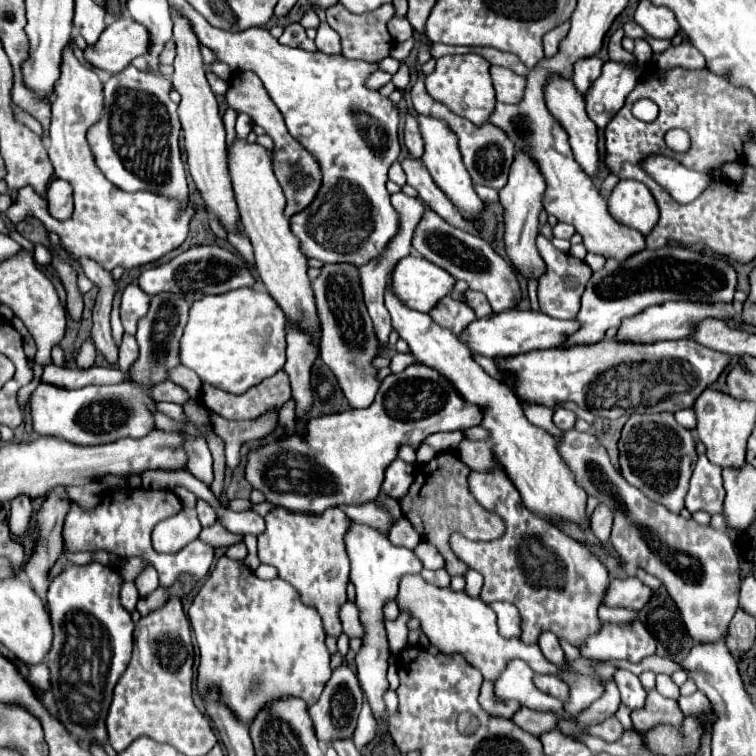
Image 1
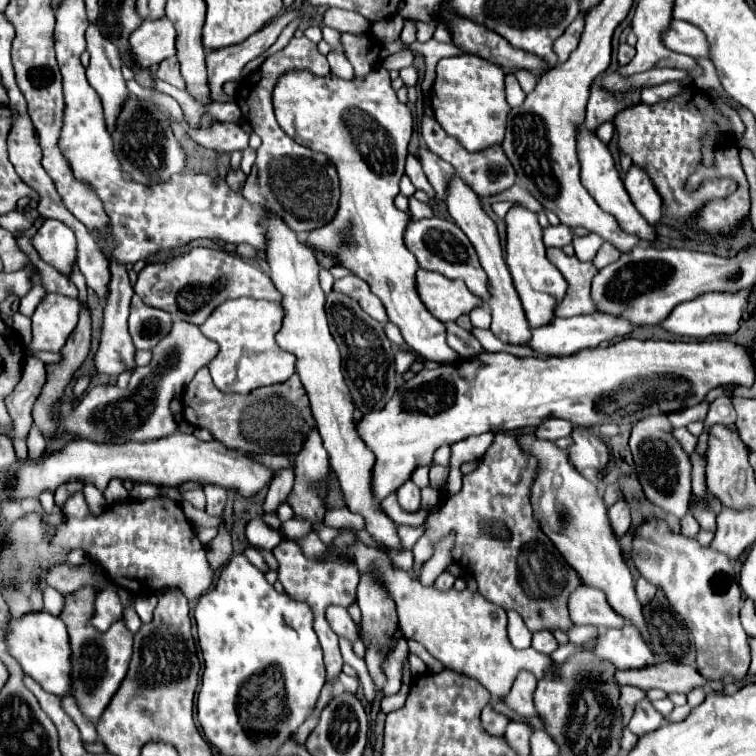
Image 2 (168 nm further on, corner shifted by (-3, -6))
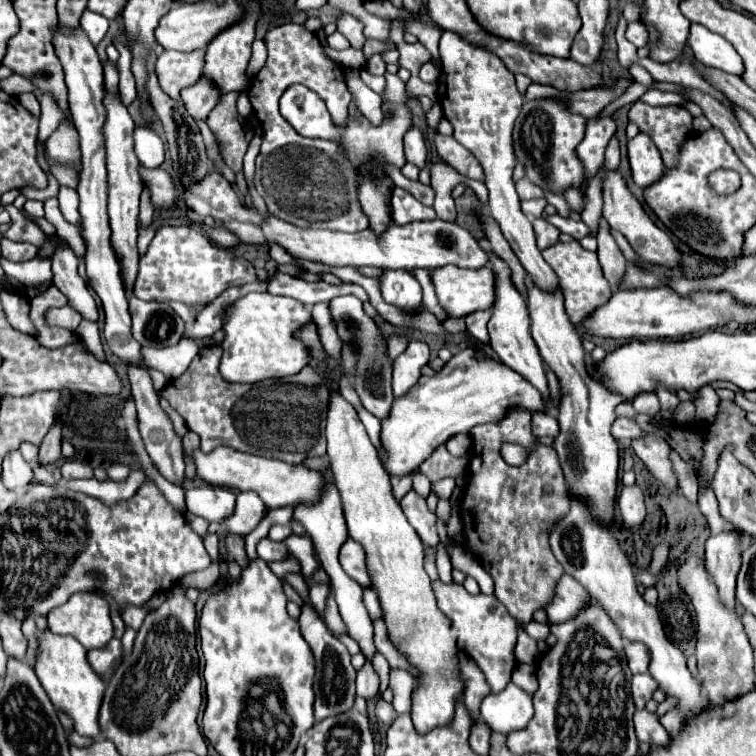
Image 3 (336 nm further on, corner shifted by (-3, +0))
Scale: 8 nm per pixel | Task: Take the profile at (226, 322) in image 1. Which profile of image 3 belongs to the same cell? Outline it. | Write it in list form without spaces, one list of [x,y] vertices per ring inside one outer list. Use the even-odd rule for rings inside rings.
[[[249,293],[237,299],[235,303],[231,303],[223,315],[225,339],[221,341],[223,357],[219,365],[223,379],[233,381],[233,383],[257,383],[257,381],[271,379],[271,377],[285,377],[285,375],[299,373],[299,369],[303,369],[309,363],[309,355],[303,343],[293,337],[293,333],[309,319],[311,319],[309,307],[301,305],[299,301],[291,297],[273,297],[269,293]]]

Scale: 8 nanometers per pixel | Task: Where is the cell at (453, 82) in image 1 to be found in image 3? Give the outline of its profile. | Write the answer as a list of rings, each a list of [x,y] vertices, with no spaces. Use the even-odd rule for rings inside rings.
[[[445,31],[441,35],[439,53],[441,53],[441,75],[437,81],[439,85],[437,97],[443,107],[445,119],[453,127],[453,137],[463,147],[467,147],[483,167],[485,185],[489,189],[487,211],[499,223],[501,233],[509,241],[511,249],[515,251],[515,255],[519,257],[521,265],[531,275],[531,279],[535,279],[539,287],[555,289],[557,287],[555,271],[541,257],[541,251],[535,243],[533,227],[529,219],[521,213],[519,195],[515,191],[515,183],[511,181],[511,173],[515,167],[511,131],[515,117],[519,115],[519,109],[523,105],[523,97],[515,87],[515,77],[511,71],[505,69],[503,61],[495,53],[473,47],[451,31]]]

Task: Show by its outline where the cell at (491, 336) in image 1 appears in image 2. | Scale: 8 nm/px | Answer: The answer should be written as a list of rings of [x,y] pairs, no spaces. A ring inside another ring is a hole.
[[[591,313],[591,315],[579,315],[579,317],[571,317],[571,319],[553,319],[551,325],[539,327],[539,329],[531,329],[533,337],[529,341],[529,347],[543,353],[543,355],[573,355],[581,349],[593,349],[603,341],[619,341],[627,335],[631,335],[635,329],[633,323],[629,323],[623,317],[615,317],[609,313]]]

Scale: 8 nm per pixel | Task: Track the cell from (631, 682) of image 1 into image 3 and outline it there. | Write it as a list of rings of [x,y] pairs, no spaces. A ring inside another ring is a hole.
[[[641,709],[633,715],[635,723],[635,733],[639,741],[645,741],[649,745],[667,745],[669,743],[669,733],[665,727],[659,723],[659,717],[647,709]]]

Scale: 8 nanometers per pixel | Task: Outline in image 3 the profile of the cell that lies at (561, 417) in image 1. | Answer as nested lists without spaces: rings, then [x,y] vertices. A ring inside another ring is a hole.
[[[533,413],[533,433],[537,437],[543,437],[543,435],[557,437],[559,435],[559,421],[557,421],[557,417],[549,415],[549,413]]]

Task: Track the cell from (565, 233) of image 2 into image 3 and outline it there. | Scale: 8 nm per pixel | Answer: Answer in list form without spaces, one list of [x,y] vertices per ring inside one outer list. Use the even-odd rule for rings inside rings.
[[[537,217],[533,221],[533,229],[535,229],[535,239],[537,239],[539,249],[545,249],[545,247],[551,247],[551,245],[559,243],[561,231],[555,225],[551,225],[545,217]]]

